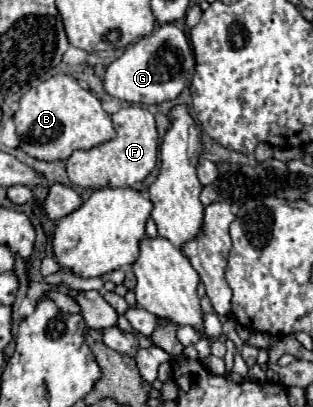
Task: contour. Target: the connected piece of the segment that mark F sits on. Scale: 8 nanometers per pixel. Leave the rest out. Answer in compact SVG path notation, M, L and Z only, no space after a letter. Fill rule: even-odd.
M124 107L112 115L116 129L116 139L106 141L88 151L74 151L66 163L68 179L84 189L102 189L102 187L134 187L144 181L158 163L158 129L152 113L144 107Z

